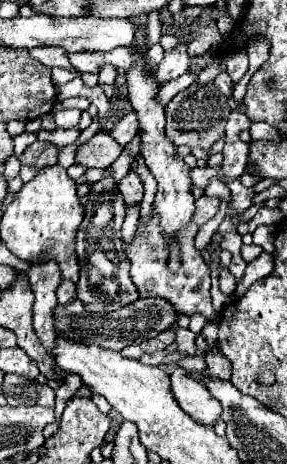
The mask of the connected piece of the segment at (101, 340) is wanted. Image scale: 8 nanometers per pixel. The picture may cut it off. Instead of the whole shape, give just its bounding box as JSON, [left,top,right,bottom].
[54,298,176,350]

